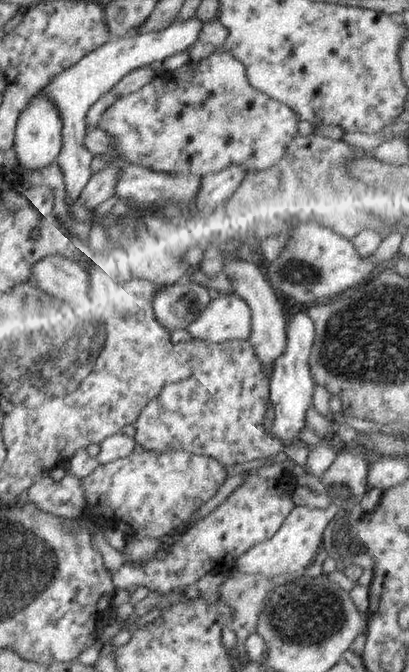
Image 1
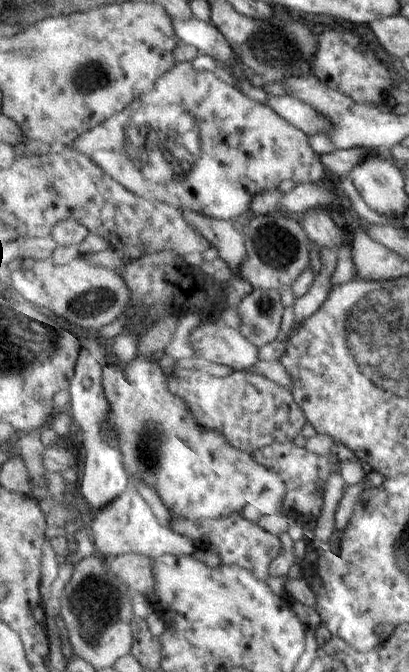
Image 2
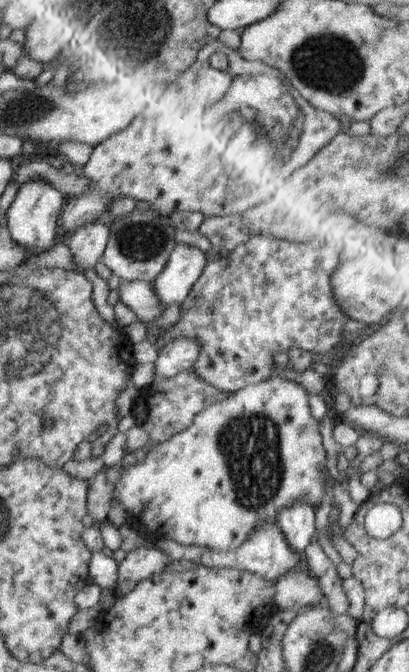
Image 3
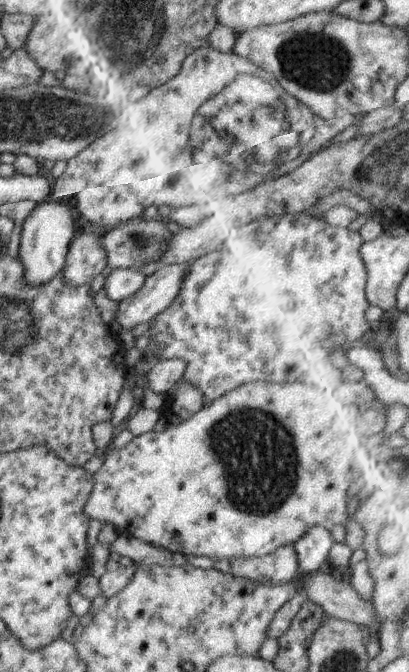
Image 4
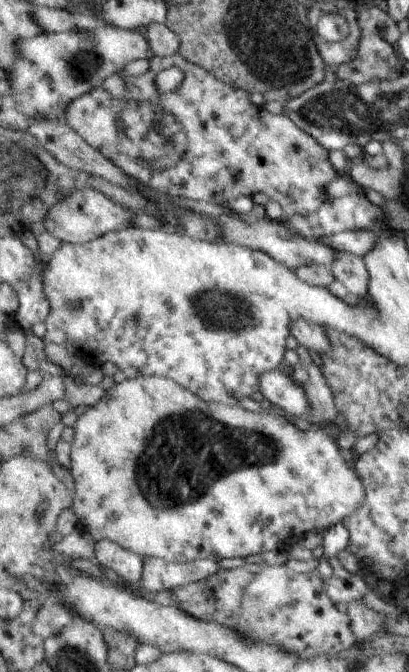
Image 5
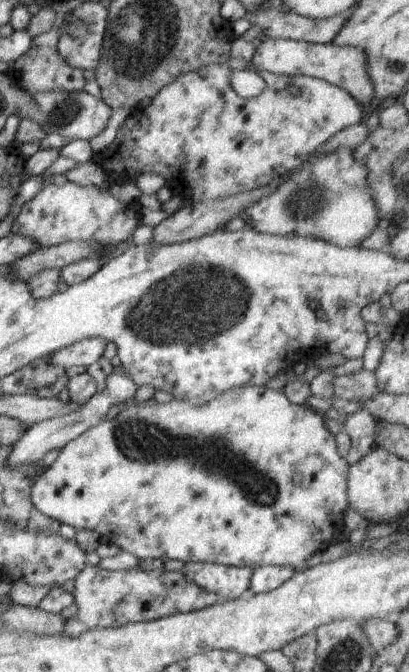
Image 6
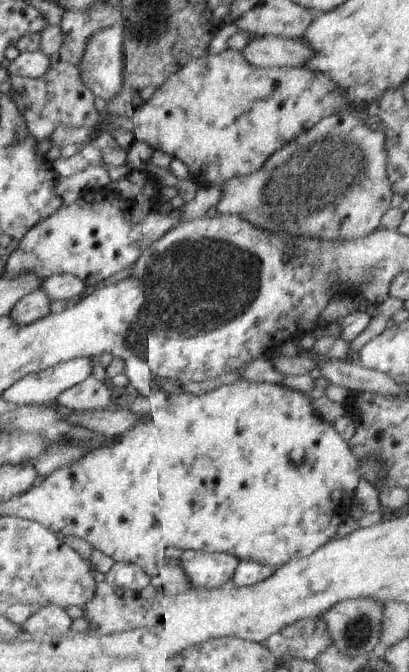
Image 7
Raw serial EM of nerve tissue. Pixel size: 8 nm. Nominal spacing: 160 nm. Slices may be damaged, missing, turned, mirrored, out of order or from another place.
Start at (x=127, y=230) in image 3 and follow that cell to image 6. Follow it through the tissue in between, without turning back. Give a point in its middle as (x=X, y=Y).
(x=8, y=250)

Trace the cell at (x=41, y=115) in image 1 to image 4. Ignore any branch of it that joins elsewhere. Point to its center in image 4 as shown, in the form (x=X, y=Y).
(x=48, y=232)

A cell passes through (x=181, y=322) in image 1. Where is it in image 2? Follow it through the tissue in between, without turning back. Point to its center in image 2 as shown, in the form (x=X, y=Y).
(x=260, y=313)

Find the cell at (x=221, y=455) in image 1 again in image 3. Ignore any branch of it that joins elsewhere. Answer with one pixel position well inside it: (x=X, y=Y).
(x=165, y=410)

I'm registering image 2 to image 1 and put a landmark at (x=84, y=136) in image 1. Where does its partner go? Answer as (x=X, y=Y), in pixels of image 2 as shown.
(x=316, y=157)

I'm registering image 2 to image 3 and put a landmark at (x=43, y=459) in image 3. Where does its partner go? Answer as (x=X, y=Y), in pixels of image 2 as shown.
(x=384, y=463)

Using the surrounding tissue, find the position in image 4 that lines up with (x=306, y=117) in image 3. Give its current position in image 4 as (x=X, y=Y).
(x=295, y=118)

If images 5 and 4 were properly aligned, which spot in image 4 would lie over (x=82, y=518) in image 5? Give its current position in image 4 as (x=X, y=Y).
(x=343, y=521)

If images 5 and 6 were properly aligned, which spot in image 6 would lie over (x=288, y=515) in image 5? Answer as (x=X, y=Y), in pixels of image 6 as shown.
(x=120, y=515)

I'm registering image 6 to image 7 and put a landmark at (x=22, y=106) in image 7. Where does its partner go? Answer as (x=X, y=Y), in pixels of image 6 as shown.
(x=21, y=91)

